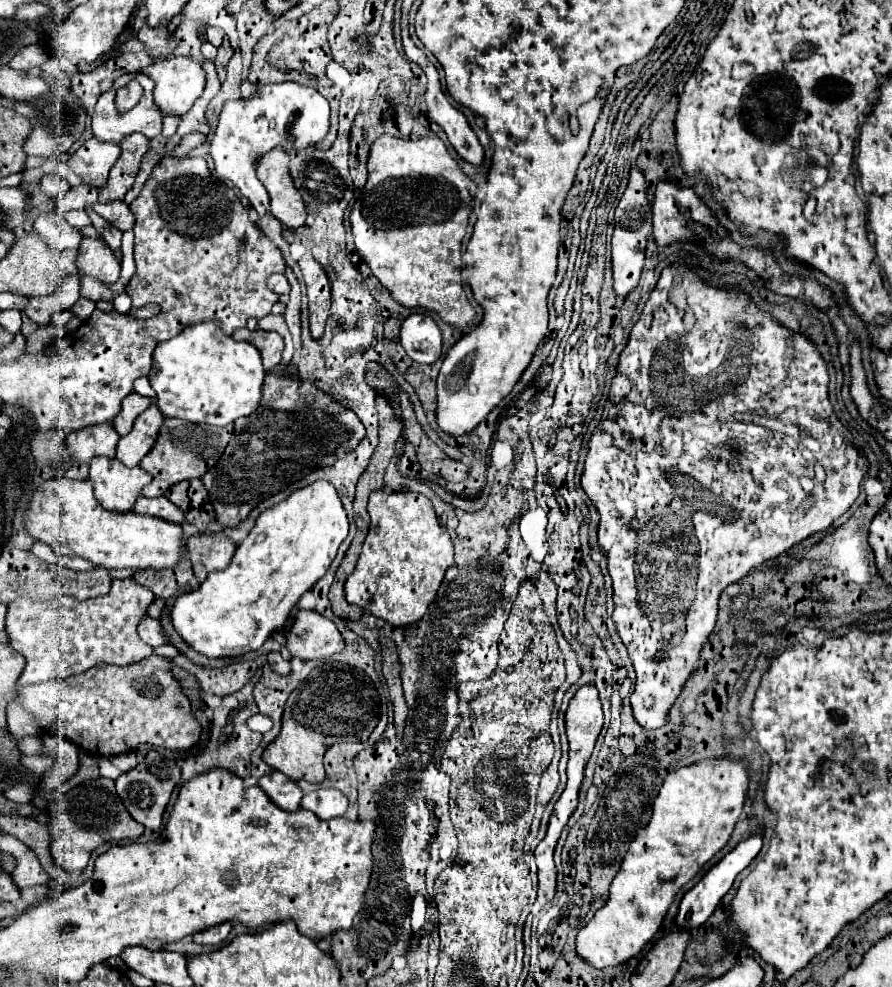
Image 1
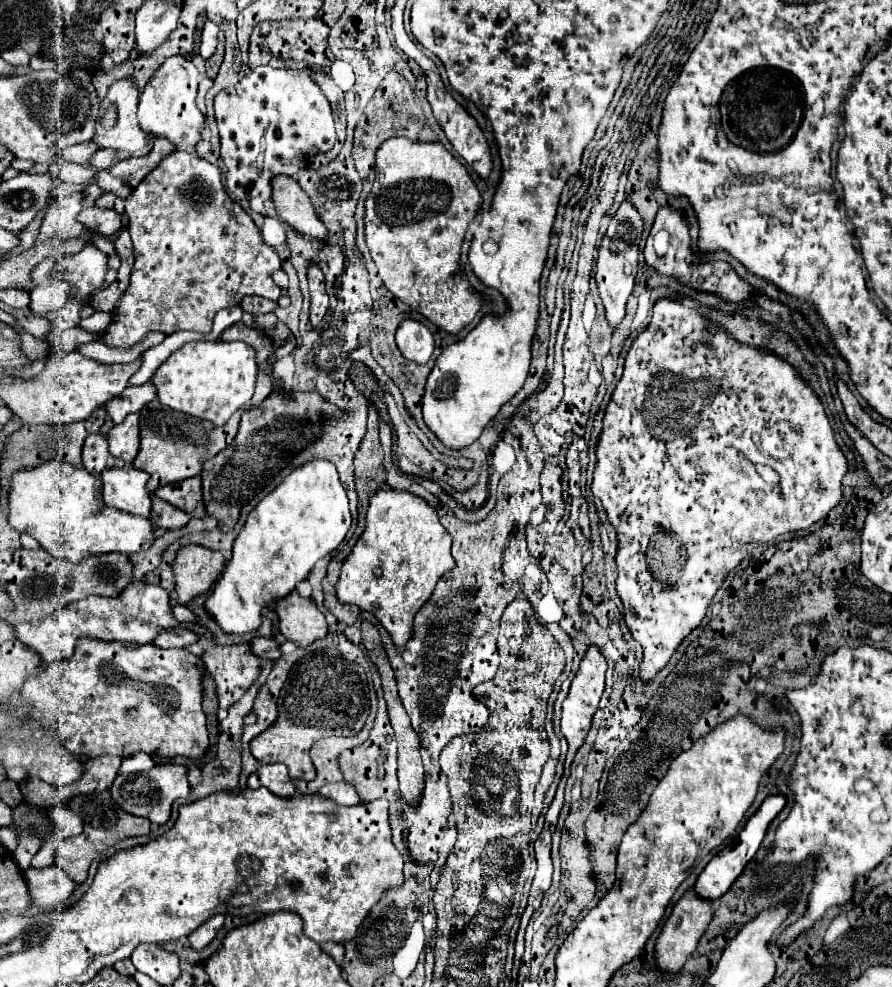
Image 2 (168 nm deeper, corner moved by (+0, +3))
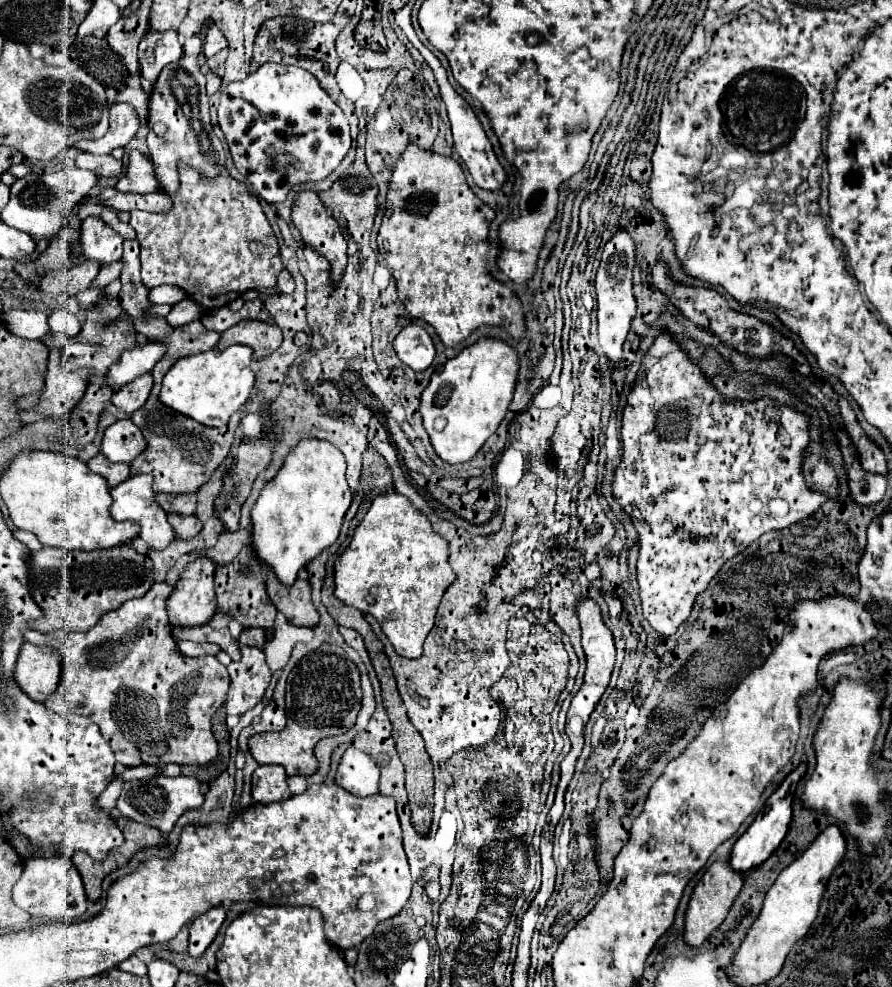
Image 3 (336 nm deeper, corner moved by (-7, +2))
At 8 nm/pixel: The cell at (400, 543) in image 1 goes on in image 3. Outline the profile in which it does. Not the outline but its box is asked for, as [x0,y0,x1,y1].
[335,494,455,658]

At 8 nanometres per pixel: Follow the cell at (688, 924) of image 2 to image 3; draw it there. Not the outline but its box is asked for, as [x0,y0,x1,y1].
[685,858,743,946]

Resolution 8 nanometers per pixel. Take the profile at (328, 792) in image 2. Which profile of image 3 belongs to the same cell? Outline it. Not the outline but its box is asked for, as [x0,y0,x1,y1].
[335,748,379,798]

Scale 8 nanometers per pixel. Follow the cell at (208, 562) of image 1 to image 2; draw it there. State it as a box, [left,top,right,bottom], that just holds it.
[174,543,226,605]

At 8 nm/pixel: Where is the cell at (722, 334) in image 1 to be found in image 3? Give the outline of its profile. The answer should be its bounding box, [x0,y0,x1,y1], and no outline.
[613,332,827,636]

